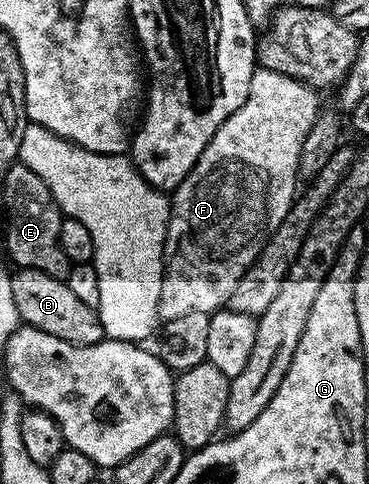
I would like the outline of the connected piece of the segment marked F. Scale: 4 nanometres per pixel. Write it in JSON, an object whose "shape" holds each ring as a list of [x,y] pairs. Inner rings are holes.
{"shape":[[[266,68],[254,71],[251,78],[251,90],[247,94],[247,102],[243,102],[243,106],[239,106],[239,110],[235,110],[235,114],[231,114],[231,118],[227,118],[227,122],[223,122],[223,126],[219,126],[219,130],[215,130],[215,134],[211,138],[211,142],[207,142],[207,150],[203,150],[199,162],[195,162],[195,166],[187,174],[187,178],[183,178],[183,182],[172,193],[169,228],[165,232],[165,277],[157,307],[157,315],[162,321],[179,318],[179,314],[187,314],[191,310],[212,314],[228,305],[231,290],[235,290],[239,278],[243,278],[245,271],[253,265],[255,258],[261,253],[263,246],[279,226],[279,222],[283,222],[283,218],[289,212],[289,207],[293,205],[295,193],[298,191],[296,172],[299,166],[300,151],[303,150],[304,139],[307,138],[308,131],[311,130],[319,113],[317,96],[318,93],[308,84],[299,82],[295,78],[275,74]]]}

